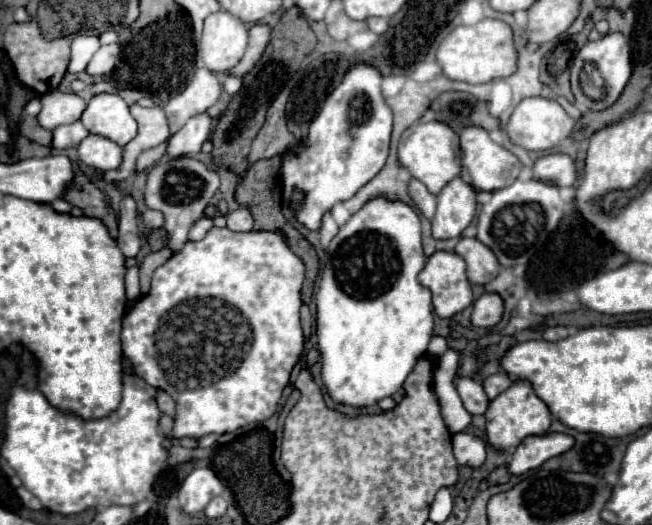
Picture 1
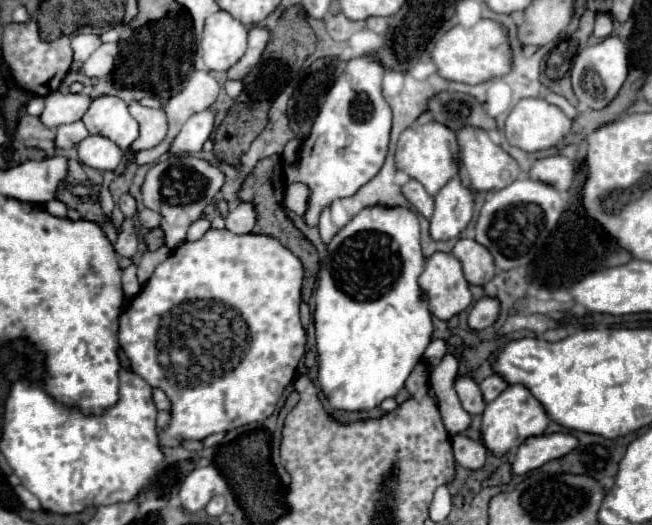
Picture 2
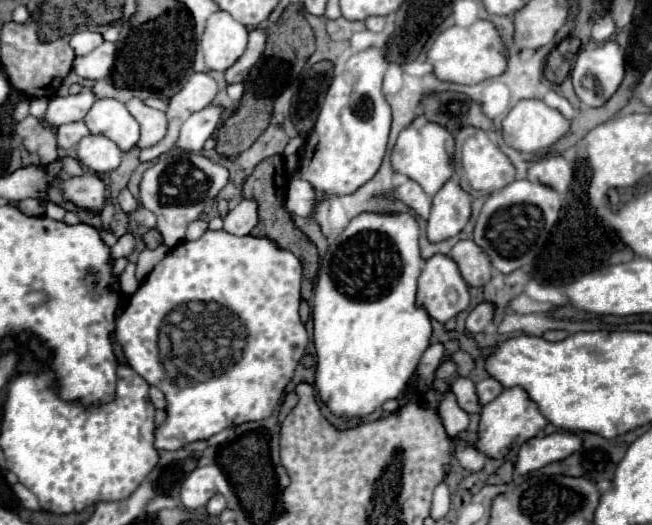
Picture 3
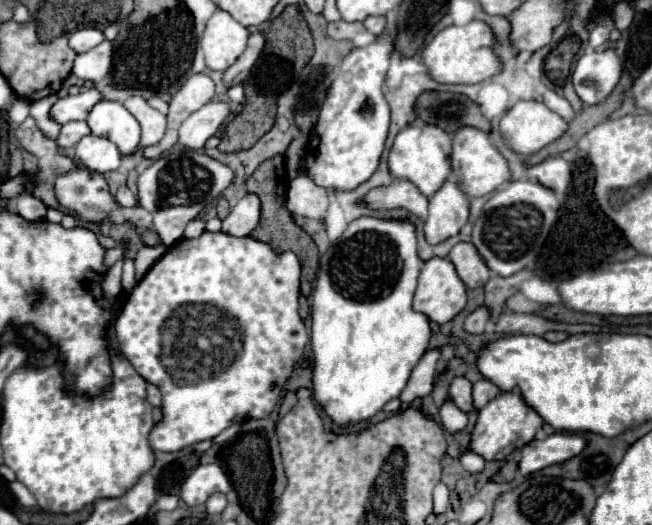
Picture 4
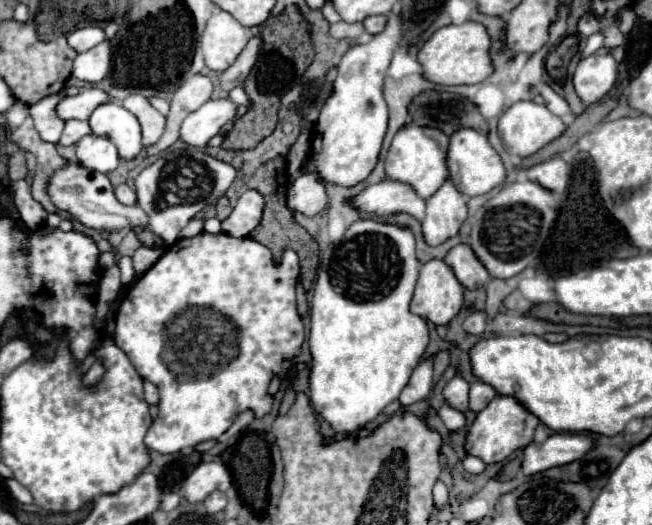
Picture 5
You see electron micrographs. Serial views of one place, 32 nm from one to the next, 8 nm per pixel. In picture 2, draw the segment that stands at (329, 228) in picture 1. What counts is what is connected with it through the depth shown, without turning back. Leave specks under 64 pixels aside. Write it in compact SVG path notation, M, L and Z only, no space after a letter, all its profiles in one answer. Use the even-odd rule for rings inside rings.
M326 208L326 210L322 212L322 216L320 216L318 230L320 230L320 238L322 238L324 244L328 244L328 242L334 238L334 234L338 232L338 228L336 228L336 226L332 224L332 220L330 220L330 210L328 210L328 208Z

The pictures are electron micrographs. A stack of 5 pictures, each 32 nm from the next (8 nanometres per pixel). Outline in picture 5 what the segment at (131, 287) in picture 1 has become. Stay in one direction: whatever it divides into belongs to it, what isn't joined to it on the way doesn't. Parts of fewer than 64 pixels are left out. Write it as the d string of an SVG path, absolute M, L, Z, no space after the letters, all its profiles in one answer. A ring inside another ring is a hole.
M122 256L118 264L120 264L120 272L122 272L122 284L124 284L124 286L130 286L130 284L134 282L134 276L136 276L134 266L132 266L132 258Z

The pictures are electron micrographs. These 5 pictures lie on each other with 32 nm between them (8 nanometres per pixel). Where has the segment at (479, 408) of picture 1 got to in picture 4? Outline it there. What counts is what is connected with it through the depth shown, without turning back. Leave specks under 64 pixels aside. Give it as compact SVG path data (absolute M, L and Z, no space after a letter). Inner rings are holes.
M454 378L450 388L448 388L448 396L454 400L454 404L464 410L464 412L474 412L474 402L472 402L472 382L468 378Z

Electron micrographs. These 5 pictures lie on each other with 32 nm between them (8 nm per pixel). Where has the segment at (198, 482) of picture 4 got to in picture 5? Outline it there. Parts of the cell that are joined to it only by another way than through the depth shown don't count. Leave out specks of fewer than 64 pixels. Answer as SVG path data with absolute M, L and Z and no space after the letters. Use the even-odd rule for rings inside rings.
M208 462L192 470L192 474L184 482L182 494L190 504L196 504L196 502L204 502L206 496L212 494L214 490L226 492L230 486L232 480L226 466L220 462Z

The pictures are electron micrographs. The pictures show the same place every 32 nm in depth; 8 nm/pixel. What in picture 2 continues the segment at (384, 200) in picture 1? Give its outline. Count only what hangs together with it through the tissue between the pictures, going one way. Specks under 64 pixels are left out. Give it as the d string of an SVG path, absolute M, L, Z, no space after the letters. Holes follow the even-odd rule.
M368 206L358 212L328 244L318 290L316 290L316 352L318 352L318 382L332 408L340 410L370 410L384 398L392 398L404 386L408 374L422 360L422 354L432 340L432 314L428 296L418 286L418 276L426 258L420 248L418 216L402 206Z

